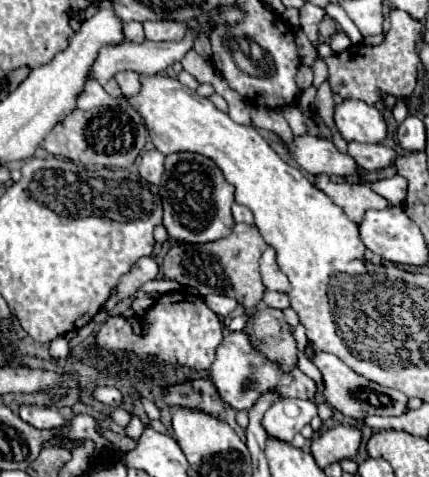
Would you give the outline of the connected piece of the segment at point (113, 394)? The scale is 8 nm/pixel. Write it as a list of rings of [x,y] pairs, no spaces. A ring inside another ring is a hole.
[[[94,386],[90,392],[98,402],[108,404],[108,406],[120,406],[122,404],[122,394],[118,388],[112,386]]]

